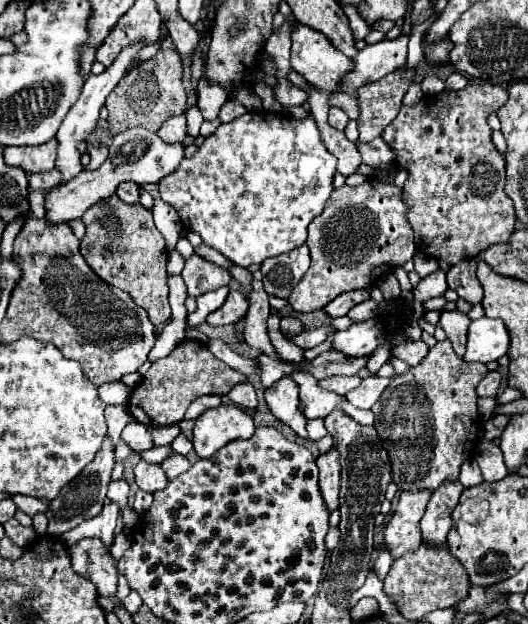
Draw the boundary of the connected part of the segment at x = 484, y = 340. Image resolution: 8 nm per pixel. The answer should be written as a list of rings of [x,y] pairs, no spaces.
[[[480,317],[470,323],[464,361],[468,363],[498,361],[502,355],[506,355],[508,345],[510,345],[510,335],[504,323],[500,319]]]

